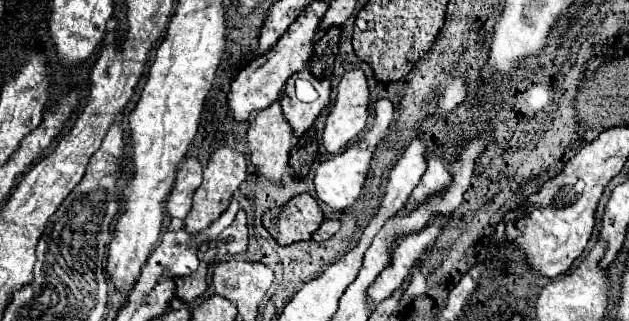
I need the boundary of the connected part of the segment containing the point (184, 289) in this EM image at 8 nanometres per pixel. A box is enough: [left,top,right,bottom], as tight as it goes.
[175,261,207,303]

